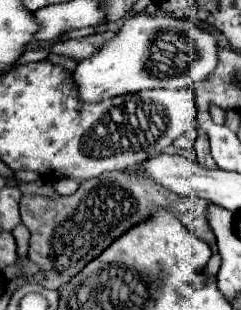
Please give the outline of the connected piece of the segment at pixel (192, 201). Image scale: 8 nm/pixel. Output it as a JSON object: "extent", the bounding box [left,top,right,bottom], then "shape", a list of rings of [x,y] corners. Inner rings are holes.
{"extent":[19,172,215,290],"shape":[[[107,172],[99,178],[87,180],[79,184],[79,190],[71,196],[63,198],[45,198],[27,194],[19,200],[21,222],[31,232],[29,242],[29,260],[37,264],[37,268],[45,274],[41,286],[49,290],[59,290],[65,282],[69,282],[79,270],[83,270],[93,258],[97,258],[105,248],[109,248],[127,228],[141,224],[151,218],[157,208],[167,208],[173,212],[183,226],[197,236],[199,240],[213,244],[215,234],[211,232],[207,220],[207,200],[197,196],[175,196],[167,188],[155,184],[153,180],[145,180],[141,176],[129,176],[123,172]]]}

